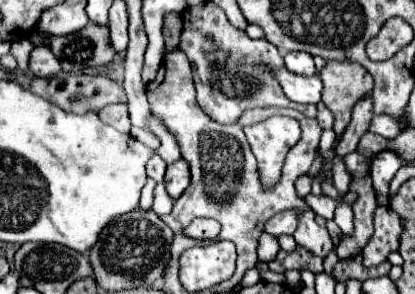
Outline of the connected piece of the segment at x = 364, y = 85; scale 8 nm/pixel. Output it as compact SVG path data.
M330 60L320 78L324 82L322 102L334 114L334 132L342 134L350 124L354 104L372 92L372 76L360 64Z

